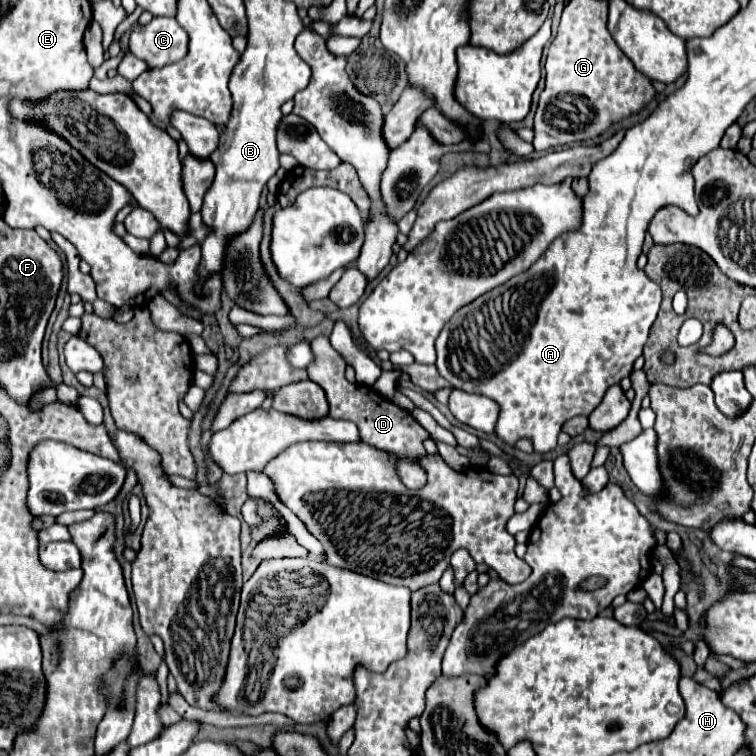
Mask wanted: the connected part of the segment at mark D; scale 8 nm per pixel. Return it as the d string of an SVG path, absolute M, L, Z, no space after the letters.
M317 336L311 342L311 346L313 346L313 354L317 354L317 362L313 362L313 366L309 366L307 374L309 374L309 380L313 380L315 384L319 384L325 390L327 400L329 400L329 416L355 422L361 430L361 438L365 444L395 452L401 458L399 474L401 474L401 480L405 482L405 486L411 486L413 490L423 488L427 484L427 474L417 464L417 458L425 454L423 440L429 438L429 432L407 410L401 410L399 406L395 406L381 394L377 394L373 388L347 382L345 360L331 346L329 336Z

